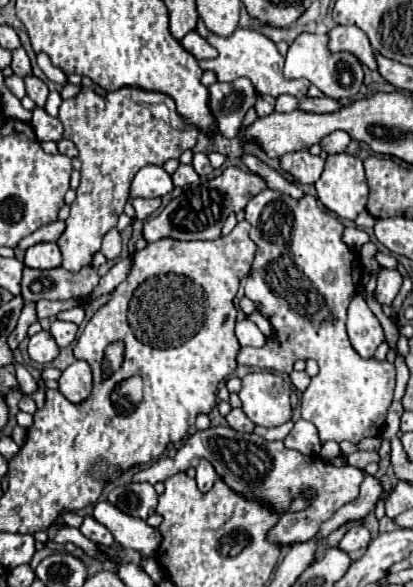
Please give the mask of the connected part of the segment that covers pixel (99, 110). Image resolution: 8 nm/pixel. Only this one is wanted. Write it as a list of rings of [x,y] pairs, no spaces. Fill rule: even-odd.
[[[82,89],[74,99],[64,99],[58,113],[64,125],[64,137],[78,149],[82,163],[82,181],[76,189],[76,199],[70,205],[70,217],[66,219],[66,231],[58,239],[62,251],[62,267],[70,273],[78,273],[82,267],[92,265],[94,253],[100,251],[100,241],[108,229],[116,227],[118,215],[130,197],[130,183],[144,165],[164,165],[168,159],[178,159],[186,149],[192,149],[198,139],[198,129],[186,125],[178,113],[174,101],[162,93],[146,93],[142,89],[118,89],[106,97],[96,95],[92,89]],[[156,105],[168,109],[166,119],[154,113]]]

